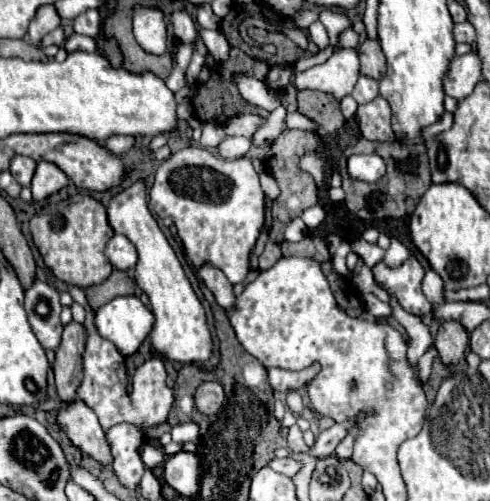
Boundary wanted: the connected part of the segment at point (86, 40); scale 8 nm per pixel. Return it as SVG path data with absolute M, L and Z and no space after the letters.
M72 33L68 39L66 39L66 51L72 53L72 51L88 51L88 53L94 53L96 51L96 41L92 37L86 37L86 35L78 35L78 33Z

